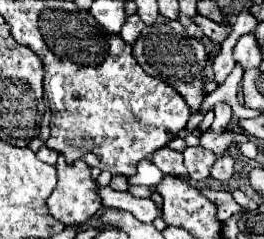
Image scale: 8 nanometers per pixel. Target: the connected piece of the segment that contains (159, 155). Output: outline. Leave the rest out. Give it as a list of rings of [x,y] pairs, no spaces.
[[[171,148],[157,150],[151,156],[151,162],[163,172],[163,174],[173,174],[173,176],[183,176],[183,154],[175,152]]]

